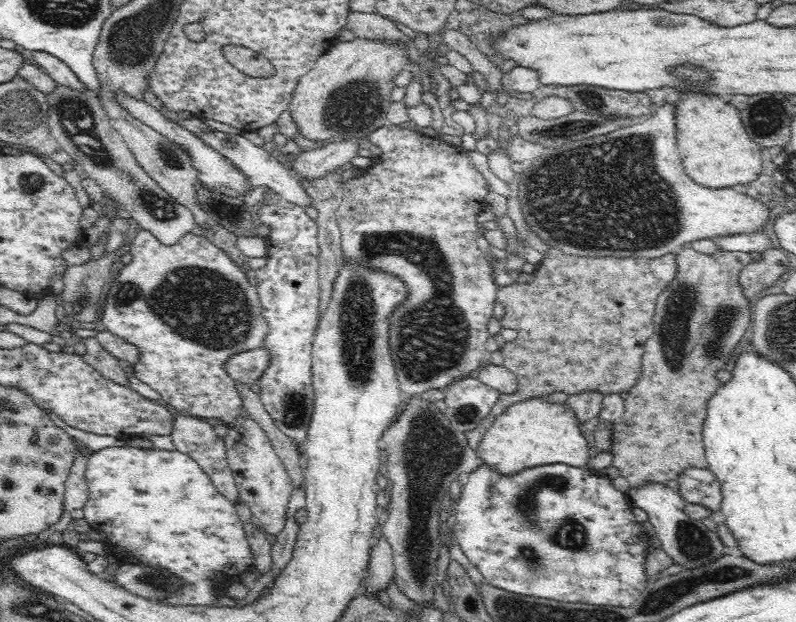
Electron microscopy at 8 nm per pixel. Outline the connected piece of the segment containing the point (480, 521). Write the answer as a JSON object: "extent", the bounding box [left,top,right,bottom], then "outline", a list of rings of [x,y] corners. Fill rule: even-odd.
{"extent":[452,463,650,606],"outline":[[[552,463],[533,465],[532,468],[520,469],[513,475],[504,476],[493,474],[486,467],[477,466],[472,472],[468,472],[462,478],[460,496],[458,496],[458,502],[454,503],[454,512],[452,513],[456,521],[452,526],[454,540],[456,540],[460,550],[464,552],[464,560],[468,560],[468,564],[476,566],[476,572],[480,572],[480,580],[484,580],[484,584],[491,584],[508,592],[553,598],[554,600],[564,600],[564,602],[578,601],[589,602],[590,604],[609,604],[610,606],[630,606],[630,604],[640,602],[644,598],[646,580],[645,574],[643,574],[643,555],[645,550],[650,548],[649,536],[641,529],[640,524],[636,522],[632,504],[626,498],[626,495],[617,490],[612,485],[611,478],[602,472],[585,466],[578,468],[569,464]]]}

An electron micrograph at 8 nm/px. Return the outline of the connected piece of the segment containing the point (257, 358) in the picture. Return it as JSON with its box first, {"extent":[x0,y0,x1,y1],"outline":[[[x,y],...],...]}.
{"extent":[225,343,271,384],"outline":[[[261,343],[230,356],[225,364],[227,373],[240,384],[253,384],[268,366],[271,350]]]}

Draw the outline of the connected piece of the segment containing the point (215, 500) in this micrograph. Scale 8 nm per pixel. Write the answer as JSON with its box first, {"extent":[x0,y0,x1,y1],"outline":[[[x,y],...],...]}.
{"extent":[81,444,250,604],"outline":[[[126,444],[100,448],[89,454],[84,476],[88,486],[88,500],[81,510],[90,526],[104,533],[110,539],[111,546],[121,548],[123,557],[140,559],[164,570],[168,568],[188,582],[188,590],[177,592],[168,601],[192,600],[192,604],[206,604],[204,574],[208,574],[210,570],[222,570],[222,573],[232,577],[238,570],[250,568],[249,543],[235,504],[217,492],[207,473],[187,453],[180,452],[179,449],[136,448]]]}

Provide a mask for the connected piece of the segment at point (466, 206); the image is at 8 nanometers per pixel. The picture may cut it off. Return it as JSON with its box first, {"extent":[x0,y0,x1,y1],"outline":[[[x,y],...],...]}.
{"extent":[336,125,498,396],"outline":[[[384,125],[374,128],[368,132],[364,138],[365,144],[376,146],[376,158],[372,158],[372,165],[368,168],[359,168],[356,176],[348,176],[348,180],[343,179],[340,189],[340,204],[336,208],[336,227],[340,233],[340,250],[342,250],[342,260],[344,265],[356,265],[356,267],[366,267],[368,271],[384,275],[392,275],[396,282],[400,283],[400,291],[403,296],[397,301],[397,307],[390,306],[390,312],[386,314],[386,349],[390,355],[390,363],[394,369],[394,379],[402,394],[416,396],[430,389],[442,389],[450,382],[464,378],[473,374],[484,361],[486,361],[486,347],[484,344],[490,333],[487,330],[487,323],[493,317],[493,307],[497,301],[496,288],[498,284],[492,280],[492,270],[486,266],[486,262],[480,258],[480,249],[476,248],[477,227],[475,216],[483,209],[485,196],[491,192],[488,183],[478,168],[474,166],[468,151],[454,147],[441,140],[440,137],[427,136],[412,129],[396,127],[396,125]]]}

